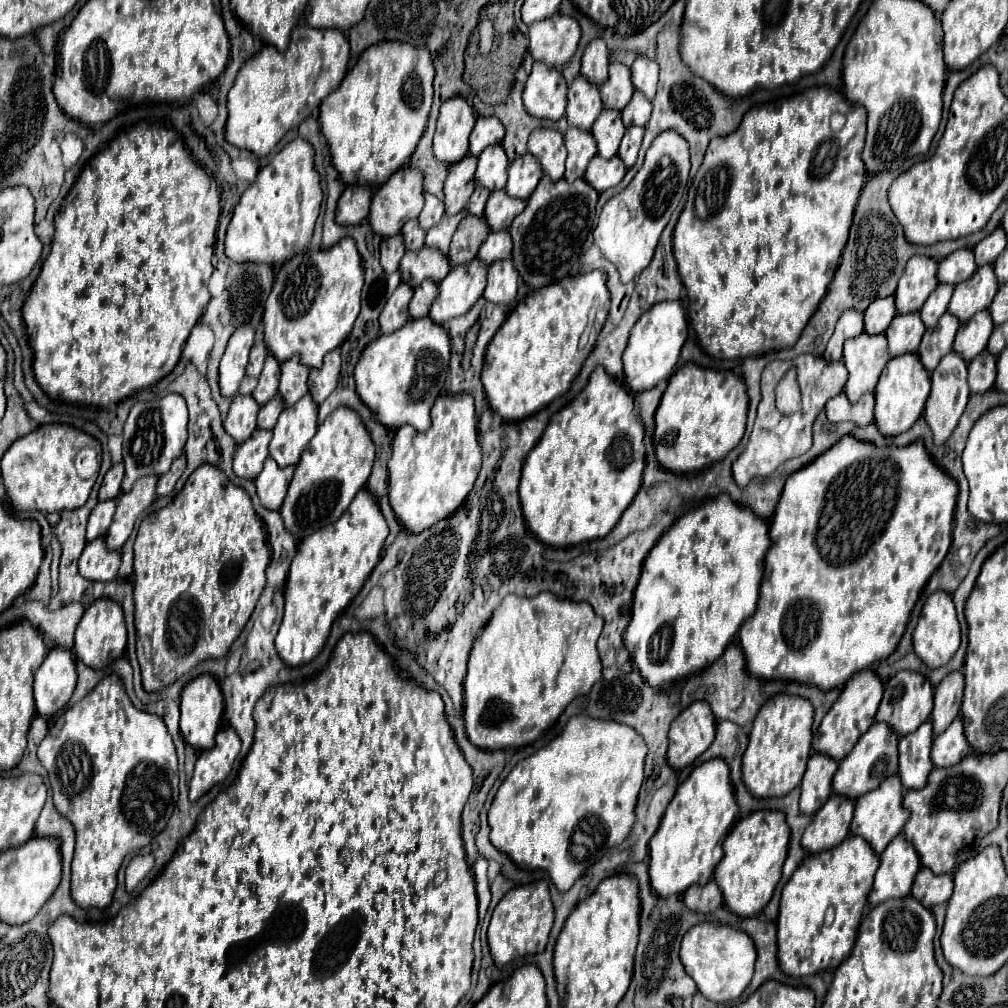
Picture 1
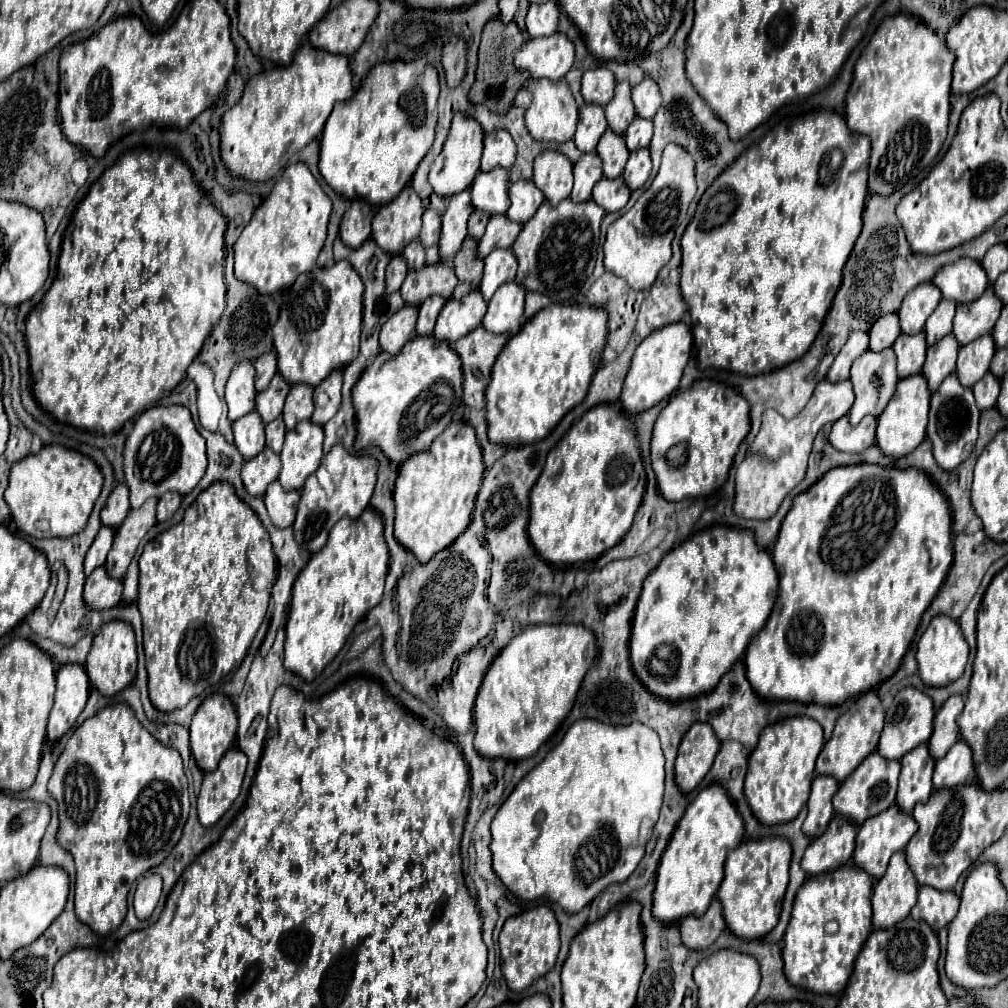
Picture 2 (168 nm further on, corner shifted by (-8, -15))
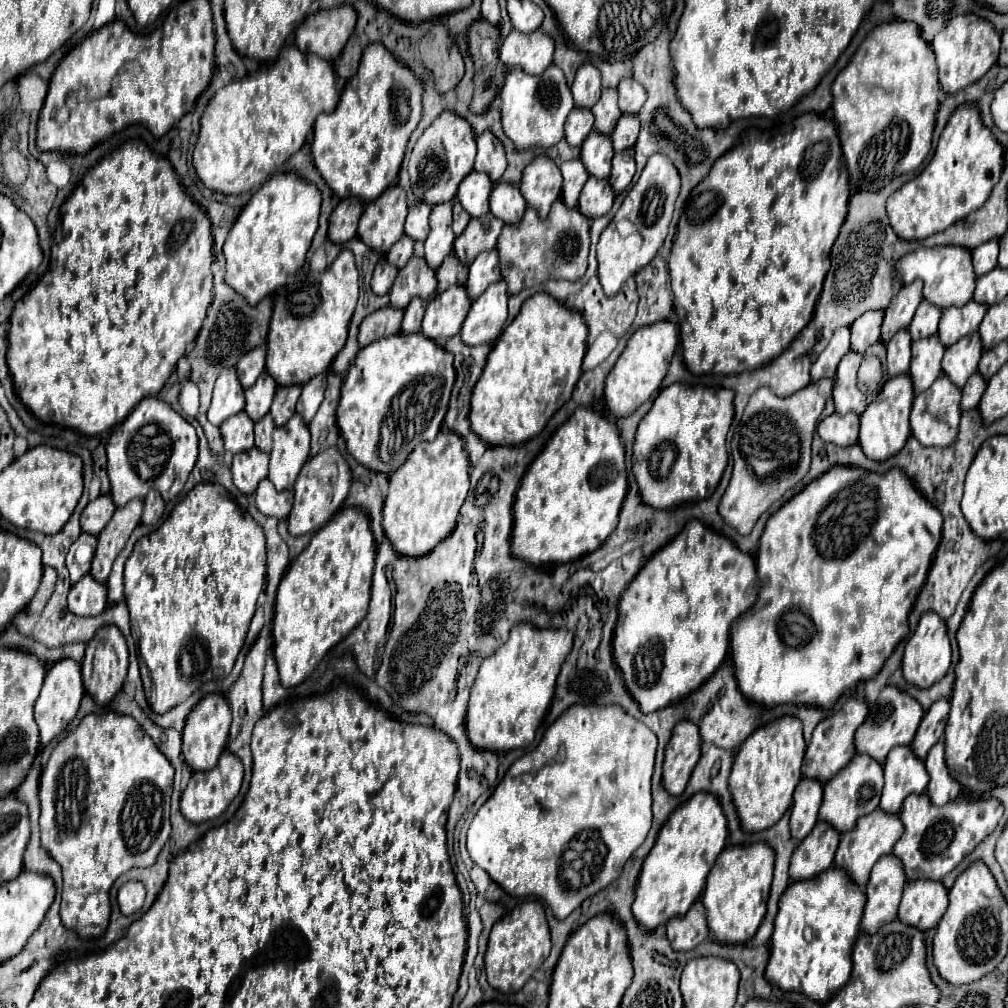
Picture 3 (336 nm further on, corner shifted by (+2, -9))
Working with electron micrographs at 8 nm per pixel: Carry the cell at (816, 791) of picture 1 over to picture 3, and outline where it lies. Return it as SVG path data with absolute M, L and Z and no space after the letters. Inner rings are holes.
M802 779L794 791L790 835L794 841L802 841L818 821L818 809L822 805L822 783L816 779Z

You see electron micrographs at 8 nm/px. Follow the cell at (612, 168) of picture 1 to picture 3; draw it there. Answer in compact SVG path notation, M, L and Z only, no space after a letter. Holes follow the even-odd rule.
M590 177L580 193L578 211L588 219L596 219L606 215L612 209L612 203L614 203L614 191L610 189L610 183L606 179L596 181L594 177Z

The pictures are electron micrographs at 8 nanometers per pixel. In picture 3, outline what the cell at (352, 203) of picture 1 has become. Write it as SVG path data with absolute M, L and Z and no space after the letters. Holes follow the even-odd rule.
M354 197L342 199L330 215L328 239L332 243L346 243L346 241L354 239L360 215L362 215L362 203L358 199L354 199Z

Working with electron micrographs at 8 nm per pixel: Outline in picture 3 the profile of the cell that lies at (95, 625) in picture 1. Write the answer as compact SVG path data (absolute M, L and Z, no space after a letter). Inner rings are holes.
M106 625L106 629L98 629L98 633L94 635L94 641L90 641L86 647L86 657L82 663L82 679L84 679L86 693L100 707L106 707L122 689L126 671L128 671L126 639L122 637L122 633L118 633L118 629L114 629L114 625Z

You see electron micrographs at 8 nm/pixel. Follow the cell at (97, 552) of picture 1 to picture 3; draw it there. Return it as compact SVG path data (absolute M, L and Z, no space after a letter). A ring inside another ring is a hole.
M90 575L82 577L76 585L72 585L68 593L68 609L74 615L88 617L100 615L108 607L106 585L94 581Z

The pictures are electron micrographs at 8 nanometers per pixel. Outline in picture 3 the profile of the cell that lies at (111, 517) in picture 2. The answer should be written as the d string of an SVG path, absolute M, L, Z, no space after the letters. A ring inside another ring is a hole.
M100 495L96 501L88 503L86 509L82 511L82 515L80 515L82 531L86 531L90 535L98 535L106 527L106 523L114 515L114 511L116 511L116 505L114 505L112 497Z

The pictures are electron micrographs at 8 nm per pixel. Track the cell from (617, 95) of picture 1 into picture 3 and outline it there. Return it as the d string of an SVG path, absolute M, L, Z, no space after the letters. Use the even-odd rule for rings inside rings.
M604 89L600 101L592 107L592 113L596 117L594 129L598 133L610 137L612 131L614 131L614 125L618 123L620 115L622 115L622 111L618 107L618 93L616 93L616 89Z

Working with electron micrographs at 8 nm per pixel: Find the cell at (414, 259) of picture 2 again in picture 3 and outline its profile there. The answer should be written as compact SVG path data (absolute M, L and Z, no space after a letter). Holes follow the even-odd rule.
M402 235L402 237L392 245L392 249L386 253L386 259L388 259L392 265L396 265L398 269L402 269L402 267L408 263L408 259L412 257L412 245L414 245L414 241L412 241L410 237Z

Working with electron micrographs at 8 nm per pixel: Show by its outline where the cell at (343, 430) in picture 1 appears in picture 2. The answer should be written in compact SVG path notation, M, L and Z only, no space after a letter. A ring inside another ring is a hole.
M336 443L324 455L315 472L316 475L312 473L302 487L302 499L298 503L296 521L292 525L294 539L296 539L298 547L308 551L308 553L316 553L324 547L330 529L342 517L356 521L370 503L370 495L372 495L374 485L376 485L376 473L378 473L378 461L374 457L350 455L340 443Z

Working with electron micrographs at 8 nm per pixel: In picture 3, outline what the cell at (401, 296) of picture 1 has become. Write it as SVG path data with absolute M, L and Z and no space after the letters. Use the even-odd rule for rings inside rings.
M382 307L370 315L366 315L360 323L358 329L358 345L366 347L372 341L378 341L386 335L396 335L400 333L400 323L402 323L402 309L394 307Z

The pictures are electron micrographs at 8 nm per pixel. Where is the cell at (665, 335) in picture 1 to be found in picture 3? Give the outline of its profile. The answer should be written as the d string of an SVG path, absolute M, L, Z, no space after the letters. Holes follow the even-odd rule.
M660 321L654 325L642 327L628 339L624 353L618 357L614 369L606 377L604 401L610 415L614 415L616 419L628 417L660 389L660 383L668 371L668 365L676 347L678 347L678 327L672 321Z

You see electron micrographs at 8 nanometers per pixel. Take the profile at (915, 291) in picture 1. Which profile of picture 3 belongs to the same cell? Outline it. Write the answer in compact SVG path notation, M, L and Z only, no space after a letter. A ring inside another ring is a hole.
M914 279L910 285L900 287L890 307L884 311L882 343L888 343L898 329L906 329L910 325L920 301L922 301L922 281Z

